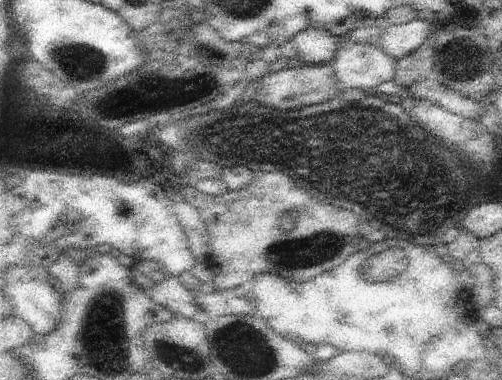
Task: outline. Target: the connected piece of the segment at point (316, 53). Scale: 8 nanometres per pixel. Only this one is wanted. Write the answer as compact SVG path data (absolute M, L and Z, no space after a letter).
M308 27L293 38L300 63L331 63L337 55L341 38L323 28Z

